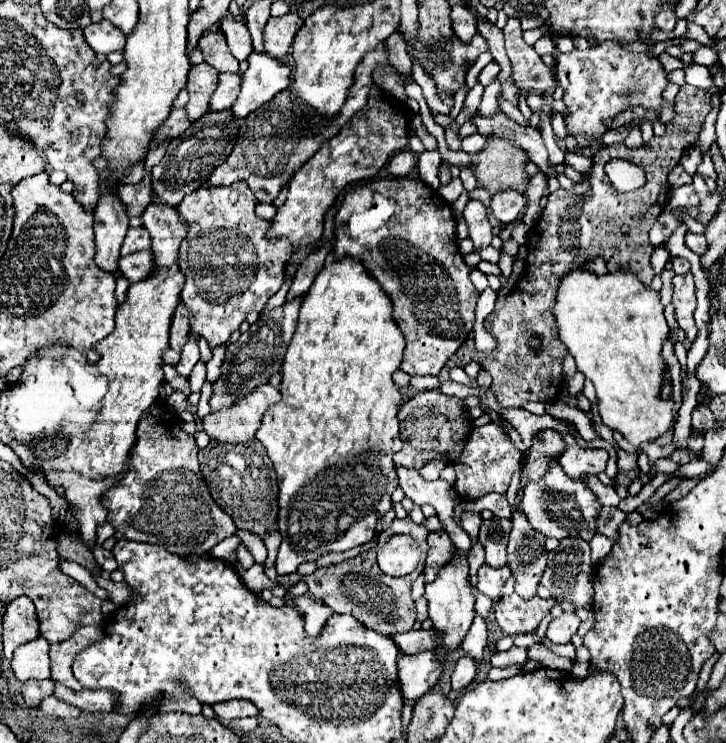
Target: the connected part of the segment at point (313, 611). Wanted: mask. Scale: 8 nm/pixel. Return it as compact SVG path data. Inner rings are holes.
M298 596L298 598L294 598L294 604L296 604L298 610L304 612L306 632L308 632L310 636L318 636L320 630L322 630L322 626L326 624L326 620L334 614L332 608L328 608L328 606L322 604L322 602L316 602L316 600L308 598L308 596Z

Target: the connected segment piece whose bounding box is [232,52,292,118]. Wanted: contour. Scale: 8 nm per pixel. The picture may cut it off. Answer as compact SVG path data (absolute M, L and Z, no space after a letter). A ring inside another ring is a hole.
M252 52L248 58L248 70L242 76L242 90L232 106L236 116L246 118L250 112L272 100L278 92L290 86L292 68L278 58Z

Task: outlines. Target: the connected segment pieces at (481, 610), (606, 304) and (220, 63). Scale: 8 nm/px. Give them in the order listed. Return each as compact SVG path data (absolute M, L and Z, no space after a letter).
M479 593L475 600L475 611L483 618L486 618L492 609L493 602L492 600L484 595L483 593Z
M588 270L568 272L558 286L556 306L552 310L560 340L566 344L568 352L576 360L578 370L594 384L598 394L598 410L602 422L612 430L622 432L622 436L640 446L642 442L658 440L672 426L672 400L660 398L660 386L664 382L664 358L662 342L668 338L668 324L662 314L664 306L660 304L660 294L644 286L634 274L618 270L614 274L596 276Z
M212 30L200 38L200 50L208 64L212 64L218 72L238 72L238 60L230 54L224 34Z

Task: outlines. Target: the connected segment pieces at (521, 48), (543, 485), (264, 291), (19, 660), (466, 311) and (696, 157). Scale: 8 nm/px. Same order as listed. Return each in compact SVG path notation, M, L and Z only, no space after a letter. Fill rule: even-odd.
M508 18L504 26L504 40L506 40L506 52L512 62L512 78L514 84L520 88L522 94L538 92L542 94L546 88L550 88L554 82L550 68L540 60L534 48L526 46L522 38L522 28L516 18Z
M554 458L542 478L526 480L520 498L520 510L528 516L530 526L542 532L544 536L558 538L558 540L566 536L580 536L586 542L590 542L594 536L600 504L596 496L584 484L580 484L580 480L570 478Z
M236 182L232 186L220 186L220 188L202 186L190 196L184 196L184 200L178 206L180 216L184 216L190 224L188 236L182 240L180 258L178 258L178 264L186 274L182 302L188 308L192 332L206 338L210 348L226 344L230 334L238 330L240 324L246 320L246 314L252 310L260 312L266 306L268 298L274 296L278 288L284 284L286 264L294 252L294 246L290 244L288 238L266 238L266 232L272 226L272 222L258 218L254 212L256 206L258 200L254 192L248 188L248 184L244 182Z
M42 636L18 646L14 652L14 658L12 658L14 676L20 682L50 678L48 650L50 650L50 644Z
M384 178L348 190L334 218L334 256L358 258L392 300L392 318L404 334L406 348L400 370L410 376L436 376L446 360L462 346L474 326L478 290L470 282L470 268L456 242L456 218L452 206L420 178Z
M692 146L687 150L687 152L680 159L680 164L690 175L696 173L698 165L701 163L702 157L699 150Z

